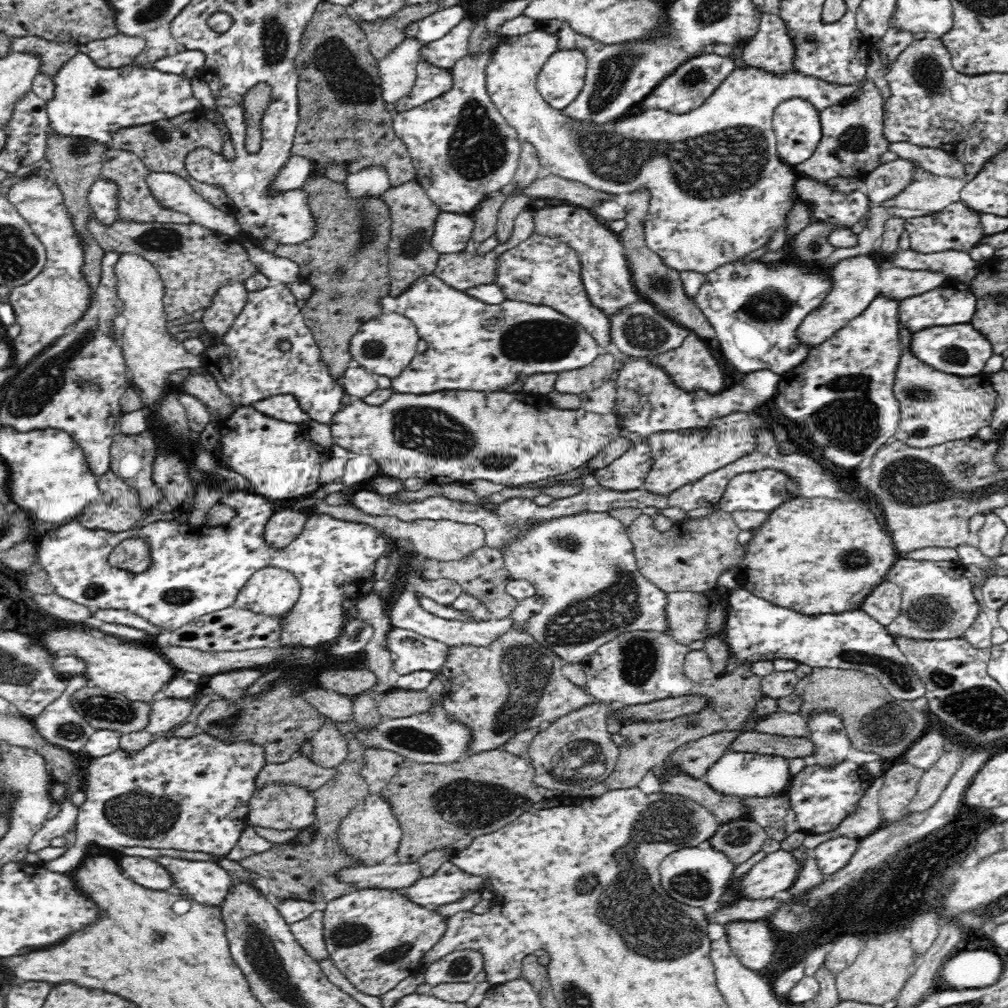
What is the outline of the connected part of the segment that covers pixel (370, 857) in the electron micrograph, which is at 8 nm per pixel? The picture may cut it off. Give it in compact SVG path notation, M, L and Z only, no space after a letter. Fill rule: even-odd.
M381 793L369 794L341 820L336 837L347 856L355 858L358 863L376 865L384 863L390 854L397 852L403 830L386 797Z

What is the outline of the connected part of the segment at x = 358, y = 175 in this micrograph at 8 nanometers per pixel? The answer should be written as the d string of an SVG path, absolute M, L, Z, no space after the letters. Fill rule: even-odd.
M372 165L358 172L349 174L344 180L348 197L380 197L386 190L393 188L386 167Z

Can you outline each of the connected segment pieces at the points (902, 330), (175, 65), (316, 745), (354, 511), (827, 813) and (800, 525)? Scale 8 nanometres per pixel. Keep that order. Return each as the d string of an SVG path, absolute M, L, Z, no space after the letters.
M899 323L899 339L903 356L896 369L894 396L900 406L900 425L896 440L912 448L931 448L945 442L976 437L976 433L992 425L997 393L991 375L985 372L971 377L948 374L920 361L910 351L912 331Z
M185 50L172 56L163 54L153 61L153 66L168 74L197 77L204 66L204 54L198 50Z
M322 725L310 740L312 763L326 768L336 768L343 760L346 760L347 737L344 737L334 725Z
M307 498L302 501L294 501L291 506L294 509L308 508L311 505L316 506L318 514L329 514L333 518L338 518L345 522L363 523L376 528L385 536L390 536L394 541L407 542L412 546L413 551L420 553L428 558L440 561L458 560L472 554L474 550L485 546L484 529L476 524L461 524L452 520L416 520L415 522L403 522L396 516L388 516L384 513L378 513L377 516L370 516L362 512L362 509L356 508L354 503L346 506L332 506L326 502L321 502L319 499Z
M848 759L834 768L824 768L809 762L804 770L792 776L786 794L795 812L800 831L806 835L824 834L835 829L850 813L858 808L860 799L866 794L875 777L865 765Z
M794 496L792 499L783 502L778 508L769 513L768 519L754 531L752 540L746 545L746 554L736 574L739 586L752 594L784 608L791 608L800 614L811 617L815 614L843 613L845 610L858 610L864 599L879 585L886 580L888 571L899 559L898 552L894 549L894 541L887 532L882 530L872 511L860 502L849 500L834 500L833 498L804 498Z

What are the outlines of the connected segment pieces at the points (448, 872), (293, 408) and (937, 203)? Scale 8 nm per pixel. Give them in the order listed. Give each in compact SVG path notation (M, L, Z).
M449 860L430 877L422 877L404 889L410 901L422 907L438 907L462 900L468 892L483 892L488 882L464 873Z
M280 394L256 403L253 403L252 408L283 422L291 424L304 423L307 424L310 420L308 414L304 413L300 404L295 400L295 397L290 394Z
M926 174L924 180L916 180L898 196L888 199L888 212L904 221L907 218L928 216L950 204L960 202L960 191L968 181L969 178L956 179Z

